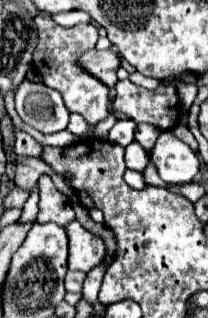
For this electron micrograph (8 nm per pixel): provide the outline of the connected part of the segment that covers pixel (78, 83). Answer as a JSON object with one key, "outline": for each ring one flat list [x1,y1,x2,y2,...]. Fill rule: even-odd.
{"outline":[[35,17,35,25,39,31,39,41,33,51,33,69,37,69,47,87,53,87,63,95,63,101,71,113,79,113,89,125,97,125,109,115,109,87,91,73,85,73,79,63,81,53,95,49,95,43,99,39,97,27,91,23,81,23,65,29,43,17]]}

